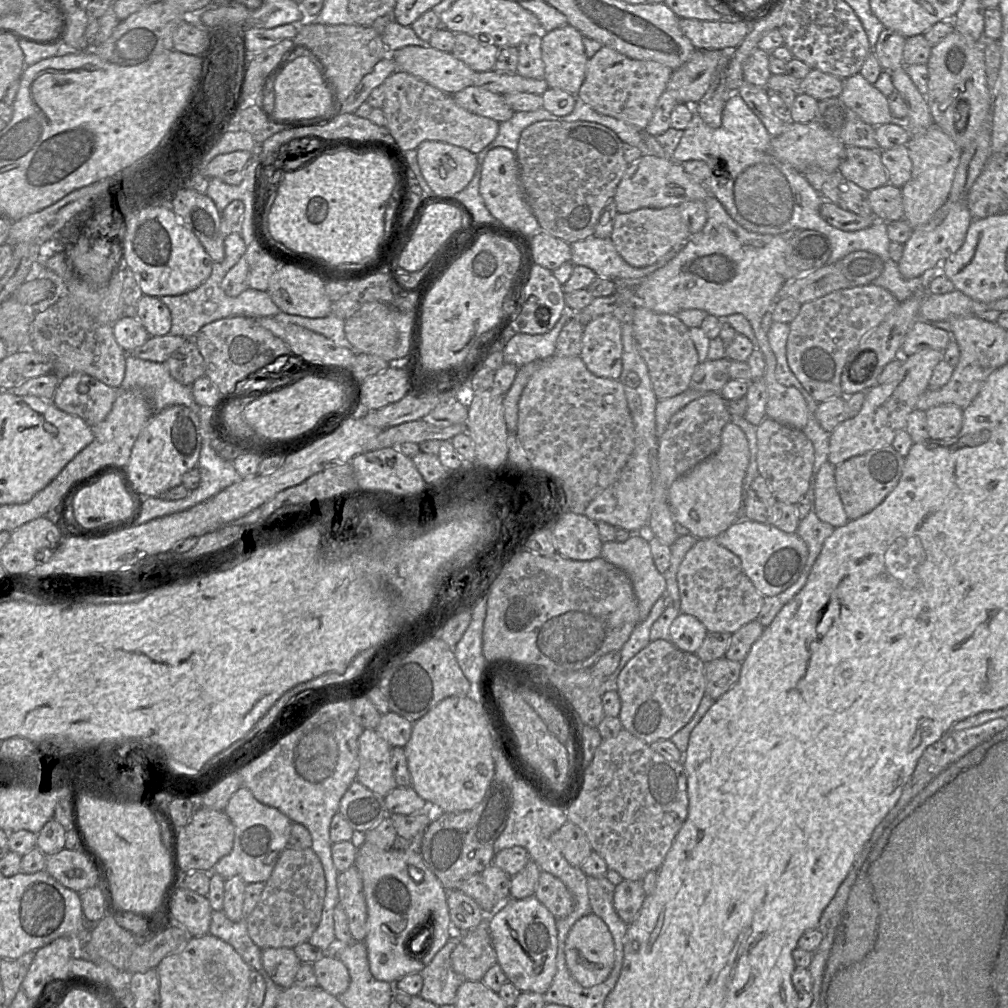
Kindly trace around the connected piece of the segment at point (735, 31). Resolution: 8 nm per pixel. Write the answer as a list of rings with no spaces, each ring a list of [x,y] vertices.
[[[680,18],[679,26],[695,49],[732,51],[746,37],[749,27],[736,23]]]

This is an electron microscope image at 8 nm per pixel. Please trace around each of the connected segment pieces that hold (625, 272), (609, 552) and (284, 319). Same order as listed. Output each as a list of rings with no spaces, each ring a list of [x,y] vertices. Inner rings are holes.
[[[594,235],[587,237],[584,240],[576,241],[571,245],[571,263],[573,265],[582,265],[592,269],[597,276],[611,279],[614,281],[624,282],[639,282],[651,273],[665,266],[679,252],[682,251],[681,246],[675,245],[664,256],[658,259],[655,263],[636,268],[629,265],[616,250],[611,238],[598,238]]]
[[[638,531],[625,542],[612,541],[603,543],[600,556],[629,576],[637,598],[639,622],[647,618],[655,602],[666,592],[666,580],[663,574],[657,570],[649,546],[652,535],[646,531]]]
[[[280,312],[274,318],[282,323],[296,324],[332,340],[336,345],[354,351],[345,335],[345,319],[330,314],[323,318],[309,318]]]

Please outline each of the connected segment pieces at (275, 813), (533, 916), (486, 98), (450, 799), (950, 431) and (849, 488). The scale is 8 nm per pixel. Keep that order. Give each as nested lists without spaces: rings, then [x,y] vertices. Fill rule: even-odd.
[[[246,787],[232,795],[224,812],[235,828],[234,844],[232,851],[214,865],[213,872],[225,880],[240,876],[246,884],[266,883],[281,853],[289,846],[292,821],[278,809],[260,803]]]
[[[535,897],[507,898],[497,912],[488,915],[488,932],[495,949],[497,963],[507,981],[520,992],[544,994],[550,987],[557,971],[556,918]]]
[[[468,86],[453,94],[453,98],[460,107],[498,123],[509,120],[515,113],[503,95],[478,86]]]
[[[467,696],[443,699],[413,722],[410,740],[404,747],[412,788],[434,813],[472,809],[483,799],[494,776],[494,744],[495,736],[481,703]]]
[[[940,405],[926,410],[927,431],[931,439],[951,439],[962,428],[963,409],[955,405]]]
[[[891,445],[872,449],[835,466],[835,482],[849,520],[855,520],[878,506],[897,485],[905,458]]]

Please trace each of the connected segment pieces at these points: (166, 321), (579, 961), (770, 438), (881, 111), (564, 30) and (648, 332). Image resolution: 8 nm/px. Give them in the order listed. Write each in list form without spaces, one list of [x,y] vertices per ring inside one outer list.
[[[142,295],[137,305],[137,319],[150,336],[164,336],[170,333],[172,316],[160,297]]]
[[[594,913],[577,920],[571,927],[565,942],[565,961],[571,976],[583,987],[602,983],[614,965],[614,942],[605,922]]]
[[[766,417],[757,427],[757,466],[778,501],[797,504],[809,489],[814,465],[814,446],[802,430]]]
[[[860,73],[843,79],[843,89],[838,97],[864,122],[874,128],[895,121],[890,112],[887,96]]]
[[[570,24],[542,33],[544,79],[550,88],[577,95],[585,79],[588,62],[583,37]]]
[[[637,303],[633,310],[633,332],[657,399],[671,398],[686,391],[700,362],[689,329],[677,315],[657,313]]]

